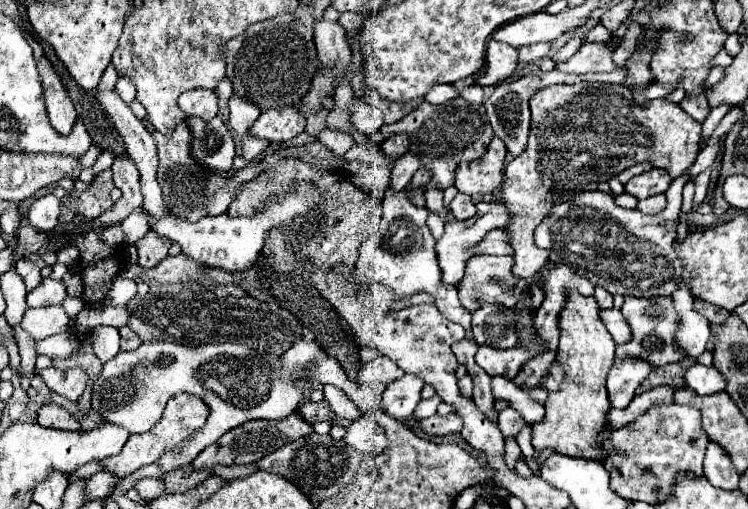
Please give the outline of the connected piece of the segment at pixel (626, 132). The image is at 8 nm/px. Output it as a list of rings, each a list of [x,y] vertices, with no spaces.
[[[583,81],[573,85],[551,85],[539,89],[531,97],[529,105],[531,105],[531,131],[527,147],[519,157],[515,157],[505,167],[507,179],[501,185],[501,191],[493,195],[493,203],[503,203],[511,213],[511,221],[505,227],[505,231],[509,235],[509,245],[513,249],[511,271],[517,279],[529,279],[547,263],[549,253],[541,251],[535,245],[533,231],[549,215],[549,209],[553,205],[567,201],[571,195],[579,193],[581,189],[595,191],[597,183],[617,177],[623,169],[633,167],[635,163],[649,161],[653,167],[667,169],[667,173],[671,173],[671,177],[675,179],[693,165],[699,153],[701,123],[697,123],[677,103],[671,103],[665,97],[647,103],[637,103],[631,91],[625,87],[607,85],[607,83],[593,85]]]

